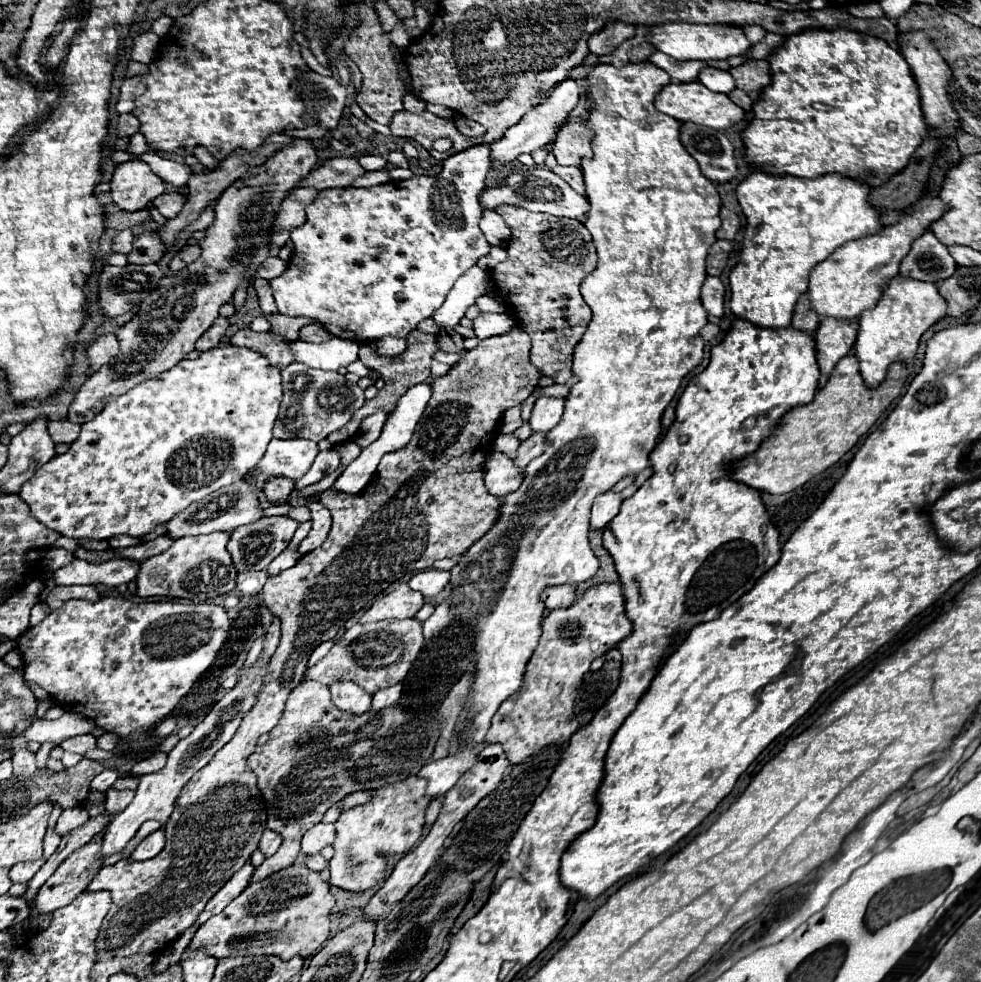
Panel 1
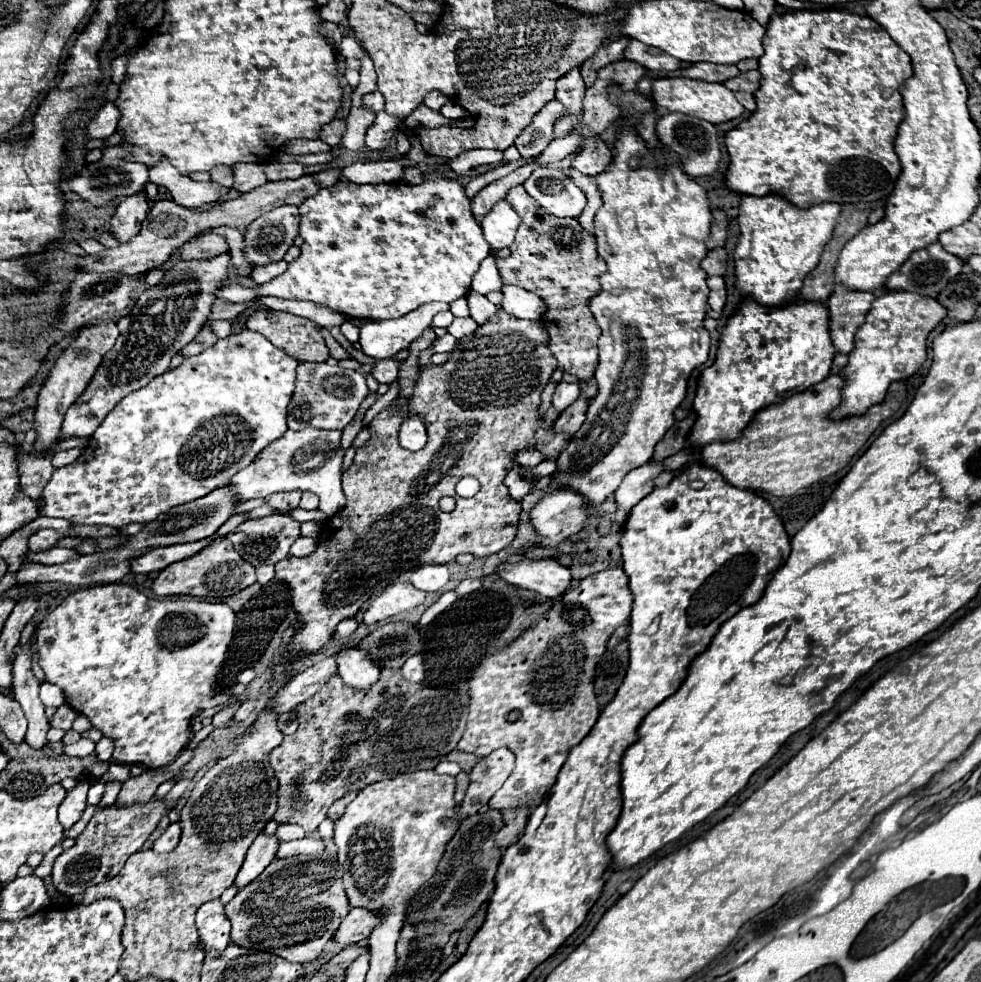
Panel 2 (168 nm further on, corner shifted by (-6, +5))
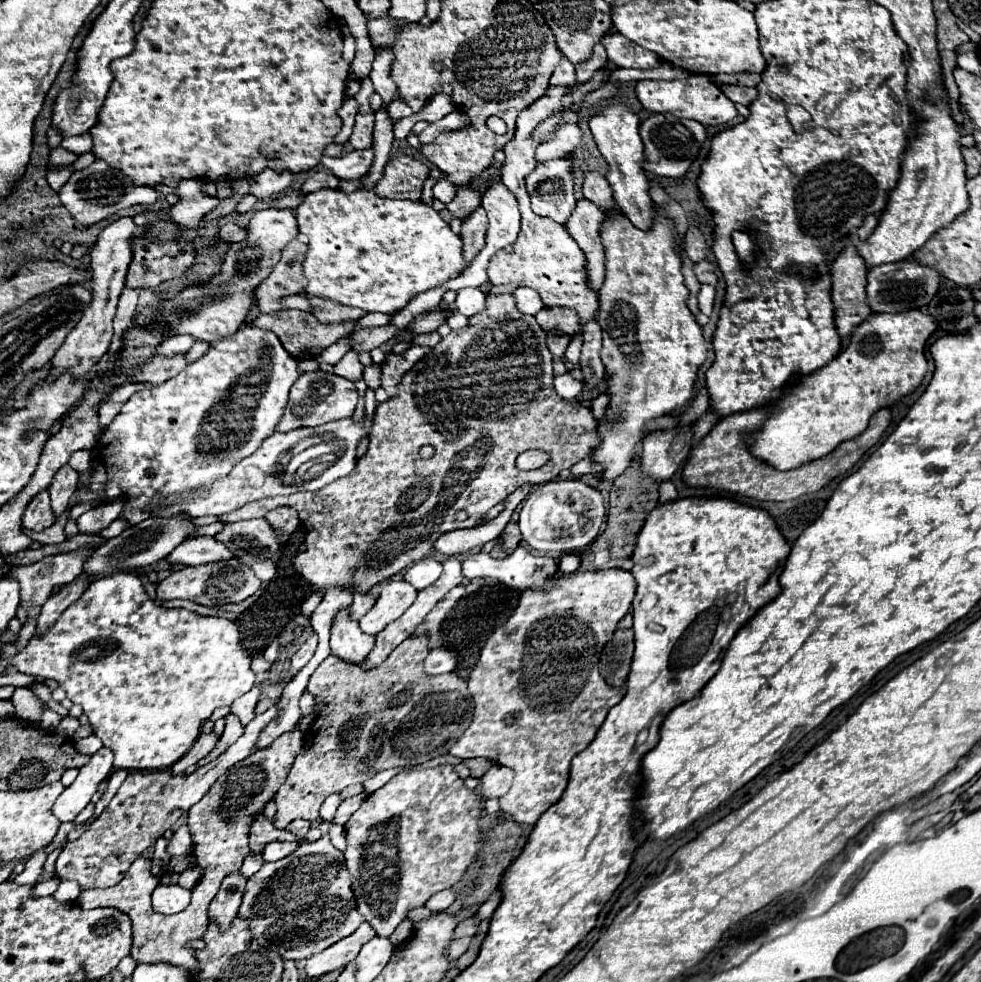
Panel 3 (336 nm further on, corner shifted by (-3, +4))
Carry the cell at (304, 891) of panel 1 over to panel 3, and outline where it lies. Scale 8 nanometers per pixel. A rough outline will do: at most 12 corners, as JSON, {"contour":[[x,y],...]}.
{"contour":[[301,843],[249,877],[239,915],[283,959],[365,921],[345,857]]}

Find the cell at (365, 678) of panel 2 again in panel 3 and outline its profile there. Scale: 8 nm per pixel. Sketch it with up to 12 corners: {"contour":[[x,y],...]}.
{"contour":[[341,609],[331,625],[331,651],[363,665],[375,637]]}

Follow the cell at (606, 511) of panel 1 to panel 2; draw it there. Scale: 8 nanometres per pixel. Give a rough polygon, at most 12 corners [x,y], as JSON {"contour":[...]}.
{"contour":[[662,464],[628,472],[614,492],[618,510],[630,510],[654,488]]}

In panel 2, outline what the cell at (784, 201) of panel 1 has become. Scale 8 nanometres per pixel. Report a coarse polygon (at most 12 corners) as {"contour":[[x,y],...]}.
{"contour":[[740,200],[736,288],[796,300],[842,206]]}

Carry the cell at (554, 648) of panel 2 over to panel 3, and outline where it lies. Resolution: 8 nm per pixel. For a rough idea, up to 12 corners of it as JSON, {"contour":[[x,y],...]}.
{"contour":[[625,569],[523,591],[469,677],[455,757],[535,825],[625,697],[597,671]]}

